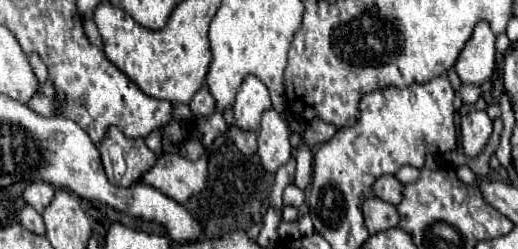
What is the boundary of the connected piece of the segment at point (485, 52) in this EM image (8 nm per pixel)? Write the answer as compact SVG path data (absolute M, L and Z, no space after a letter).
M481 20L475 30L471 40L465 44L461 50L455 70L461 78L463 84L475 84L481 86L493 76L495 70L495 34L491 32L489 24Z

